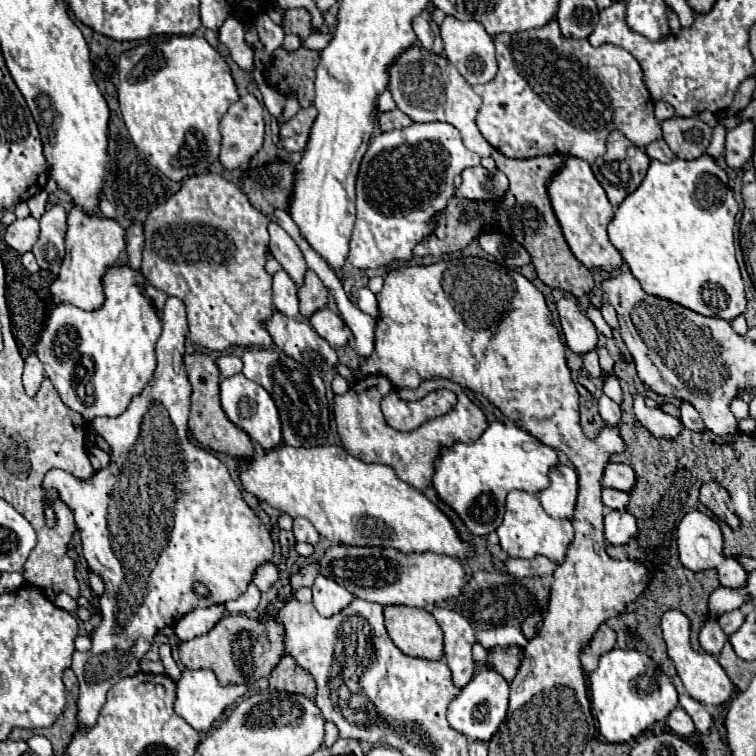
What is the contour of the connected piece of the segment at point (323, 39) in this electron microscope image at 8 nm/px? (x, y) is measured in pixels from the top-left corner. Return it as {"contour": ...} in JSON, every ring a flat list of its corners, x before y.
{"contour":[[333,29,327,31,327,33,311,33,305,41,305,47,309,49,317,49,317,51,323,51,323,47,327,47,327,43,331,43,331,35,333,35]]}

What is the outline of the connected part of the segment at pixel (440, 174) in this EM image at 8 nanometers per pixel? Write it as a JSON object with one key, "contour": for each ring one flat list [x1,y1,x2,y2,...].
{"contour":[[443,121,413,123,399,131,385,131,371,139,369,149,361,161,357,179,357,219,351,233,349,261,357,269,383,267,395,259,411,259,411,249,425,235,431,233,433,215,439,213,447,199,453,195,453,179,463,169,479,165,479,155,469,151,461,139,461,133]]}

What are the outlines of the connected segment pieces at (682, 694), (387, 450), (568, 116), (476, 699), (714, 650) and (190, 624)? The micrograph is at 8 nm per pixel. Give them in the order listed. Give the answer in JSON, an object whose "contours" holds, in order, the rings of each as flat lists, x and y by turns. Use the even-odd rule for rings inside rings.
{"contours":[[[677,683,677,689,679,689,679,705,689,713,689,717,693,719,697,731,707,733,709,727,711,727,711,723,713,723,713,717,709,715,707,707,705,707,703,703,695,701,695,699,693,699,693,697,691,697,679,683]],[[369,375,365,379,359,379,355,385,349,387,347,393,335,395,335,399,333,399,333,415,335,415,337,431,339,431,339,437,341,437,341,443,343,443,345,451,349,455,353,455,355,459,361,459,363,463,389,465,391,469,395,469,399,479,403,479,405,483,409,483,417,491,427,489,427,485,431,483,431,477,433,477,433,461,439,455,441,447,447,447,447,445,457,443,457,441,473,443,487,429,487,419,485,419,483,411,465,395,463,387,453,383,453,381,427,379,415,389,399,389,399,397,405,399,405,401,413,401,413,399,419,399,419,397,423,397,429,391,439,389,439,387,447,387,447,389,455,391,457,405,449,413,423,423,413,433,395,431,393,427,389,427,385,423,385,417,383,417,383,413,379,409,379,403,387,393,393,391,393,385,383,375,377,375,377,377]],[[557,19,547,25,521,33,499,33,493,37,497,49,499,71,493,81,475,85,475,93,483,99,477,115,477,127,481,135,503,155,515,159,529,159,537,155,571,155,587,163,603,155,605,139,609,131,619,129,637,147,645,147,651,141,663,137,659,121,653,117,653,101,643,83,643,69,639,61,617,45,593,47,589,41,577,43,561,35],[607,69,615,69,615,87,607,77]],[[485,669,475,673,473,679,461,689,461,693,451,701,447,709,447,719,451,727,467,735,471,741,489,741,491,735,501,725,501,721,505,719,507,699,509,699,509,683,495,669]],[[715,617,707,619,707,623,703,625,703,629,699,633,699,641,701,641,703,651,707,651,711,655,719,655,719,651,723,649,725,641,727,641,727,635,723,633,723,629,719,627]],[[211,605,211,607,195,607,187,611,177,623,175,623,175,633,181,639,193,639,203,633,207,633,225,613,223,605]]]}

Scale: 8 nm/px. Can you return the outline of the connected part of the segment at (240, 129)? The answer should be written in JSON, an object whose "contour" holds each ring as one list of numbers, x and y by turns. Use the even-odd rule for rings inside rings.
{"contour":[[253,95,241,97,221,119,221,163,227,169,247,163,263,145,263,109]]}

